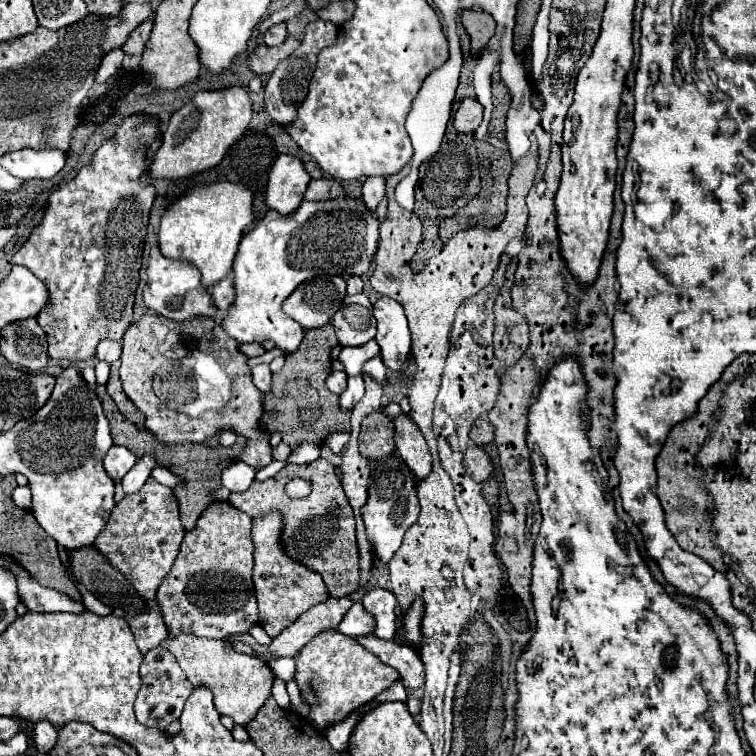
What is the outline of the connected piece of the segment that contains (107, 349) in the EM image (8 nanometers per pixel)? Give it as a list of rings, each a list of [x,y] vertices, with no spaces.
[[[103,340],[97,346],[97,360],[113,364],[121,358],[121,344],[119,342],[111,342],[111,340]]]

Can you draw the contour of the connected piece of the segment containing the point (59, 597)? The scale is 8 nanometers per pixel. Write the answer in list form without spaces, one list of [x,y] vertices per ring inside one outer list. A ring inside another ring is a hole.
[[[11,564],[6,568],[15,574],[21,600],[27,604],[33,612],[83,612],[83,604],[71,600],[69,596],[57,590],[41,586],[35,578],[24,568]]]

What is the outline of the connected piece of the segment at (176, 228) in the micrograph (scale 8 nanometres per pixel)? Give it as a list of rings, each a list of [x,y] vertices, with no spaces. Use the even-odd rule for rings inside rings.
[[[217,182],[187,192],[181,200],[169,206],[161,218],[159,248],[165,258],[193,264],[201,272],[201,286],[211,290],[231,272],[237,246],[247,224],[253,222],[253,194],[239,184]]]

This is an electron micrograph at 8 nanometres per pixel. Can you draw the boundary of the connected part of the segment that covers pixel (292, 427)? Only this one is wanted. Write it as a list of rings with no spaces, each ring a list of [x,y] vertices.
[[[331,324],[319,330],[307,330],[299,350],[287,354],[281,372],[273,374],[271,390],[261,398],[263,414],[259,422],[263,424],[263,430],[267,436],[281,434],[281,440],[289,444],[291,450],[297,450],[303,442],[321,446],[329,434],[349,432],[349,414],[339,410],[339,396],[331,394],[325,386],[325,378],[331,372],[329,350],[333,346],[337,346],[337,338]]]

